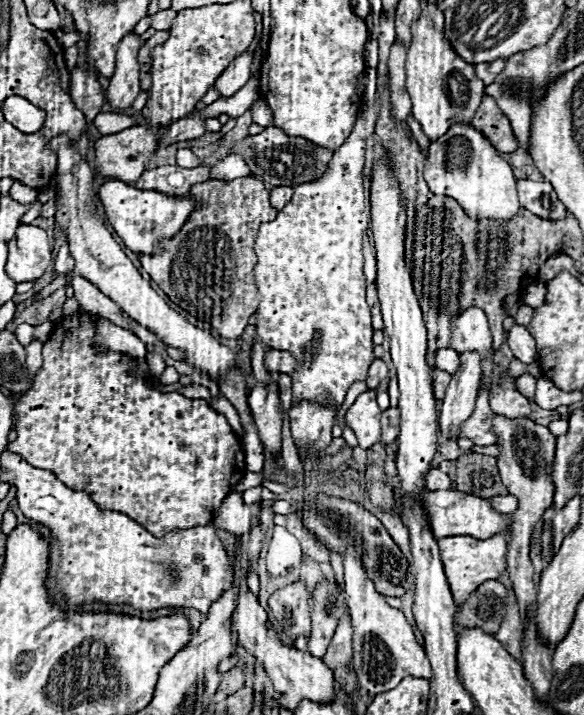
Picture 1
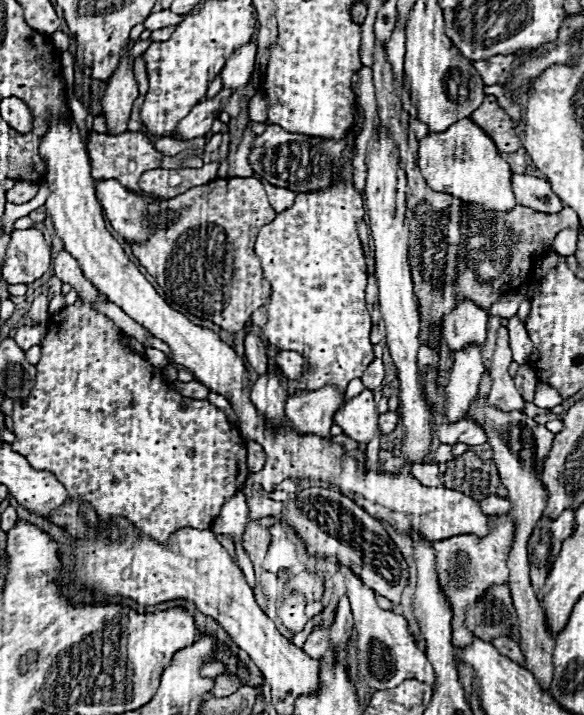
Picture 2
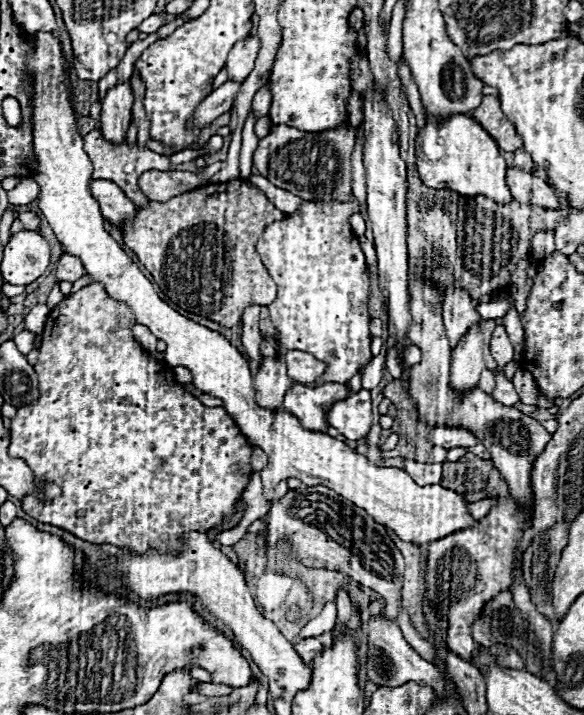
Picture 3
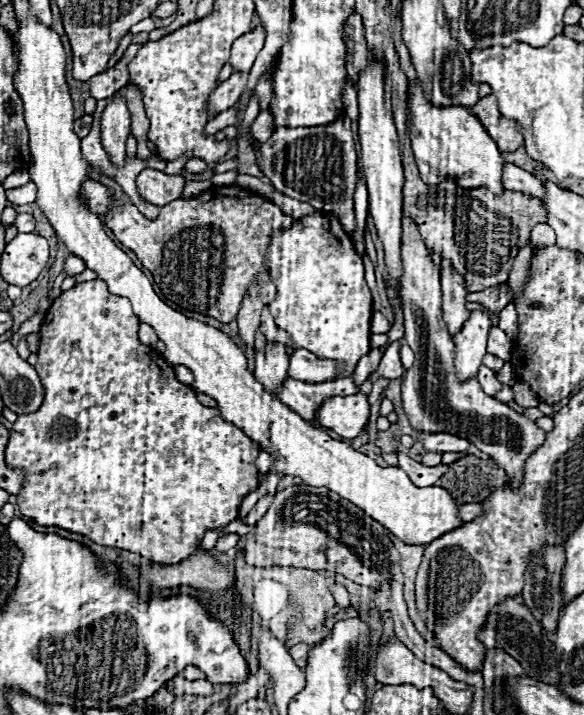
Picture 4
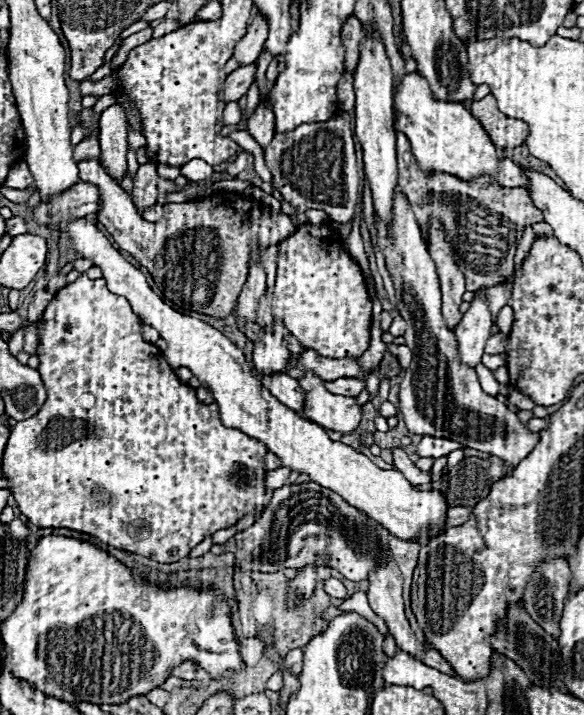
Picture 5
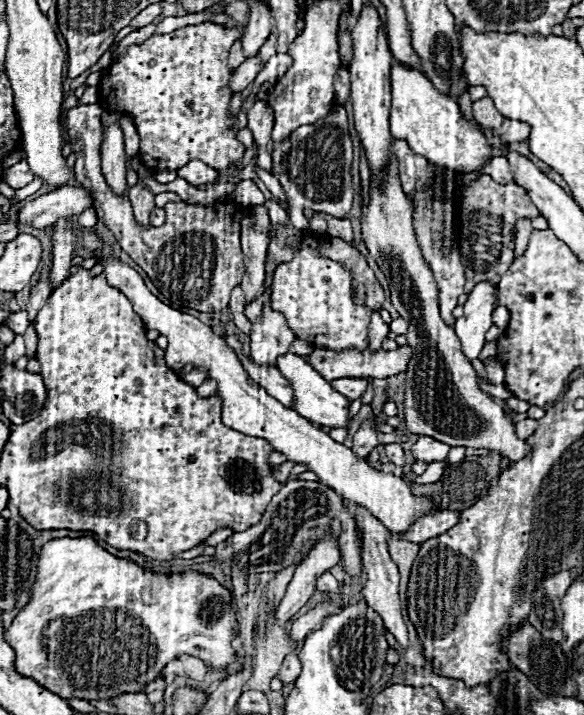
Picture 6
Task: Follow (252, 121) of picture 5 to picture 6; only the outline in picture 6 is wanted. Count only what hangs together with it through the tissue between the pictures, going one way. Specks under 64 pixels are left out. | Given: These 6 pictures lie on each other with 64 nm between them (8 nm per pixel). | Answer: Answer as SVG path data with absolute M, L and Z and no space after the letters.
M256 100L248 110L248 126L252 128L252 134L254 134L254 140L258 144L260 154L266 154L266 144L270 140L272 124L274 124L272 108L268 106L268 102Z

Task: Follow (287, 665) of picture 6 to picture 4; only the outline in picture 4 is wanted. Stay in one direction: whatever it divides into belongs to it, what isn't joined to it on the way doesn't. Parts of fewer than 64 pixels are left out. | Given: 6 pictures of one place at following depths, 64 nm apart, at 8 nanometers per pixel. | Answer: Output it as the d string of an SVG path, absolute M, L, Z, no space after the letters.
M296 644L290 648L290 656L292 660L296 662L298 668L306 668L306 660L308 660L308 650L310 646L308 644Z

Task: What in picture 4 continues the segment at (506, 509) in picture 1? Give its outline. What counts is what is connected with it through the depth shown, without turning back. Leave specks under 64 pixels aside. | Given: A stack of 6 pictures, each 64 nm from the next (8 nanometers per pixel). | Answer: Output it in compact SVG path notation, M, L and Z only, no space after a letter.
M462 504L458 508L458 518L462 522L472 522L480 514L482 514L482 504Z

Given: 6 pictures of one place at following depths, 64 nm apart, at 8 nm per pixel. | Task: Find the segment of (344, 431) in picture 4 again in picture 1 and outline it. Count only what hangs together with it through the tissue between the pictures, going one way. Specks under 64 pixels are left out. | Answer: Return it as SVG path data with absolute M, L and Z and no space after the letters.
M374 390L362 392L344 414L344 420L354 430L360 448L370 448L380 442L380 414L382 410L376 404Z

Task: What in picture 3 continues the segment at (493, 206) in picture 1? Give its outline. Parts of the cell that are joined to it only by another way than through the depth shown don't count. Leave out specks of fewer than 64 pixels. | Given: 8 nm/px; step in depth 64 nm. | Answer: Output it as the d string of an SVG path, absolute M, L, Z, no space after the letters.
M452 114L444 122L426 118L424 128L416 134L416 166L420 178L430 188L452 188L462 196L488 196L498 204L512 200L506 186L506 162L500 156L496 142L468 114Z

